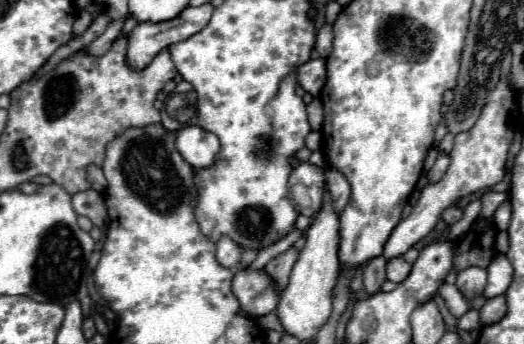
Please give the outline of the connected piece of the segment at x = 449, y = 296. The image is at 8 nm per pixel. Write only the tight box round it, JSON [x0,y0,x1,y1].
[438,281,468,317]

